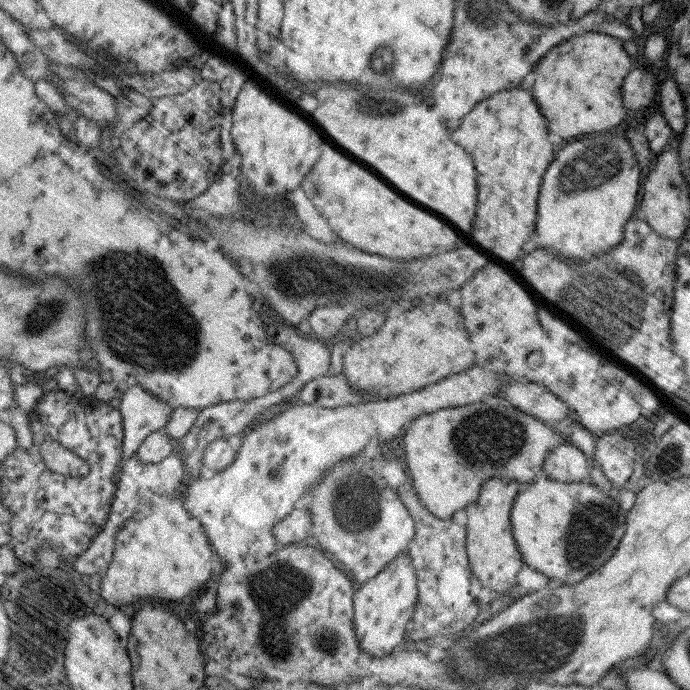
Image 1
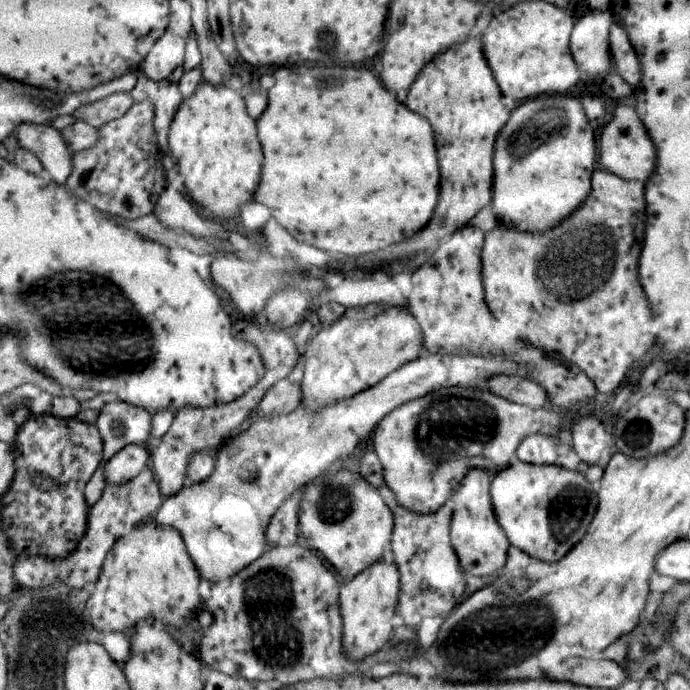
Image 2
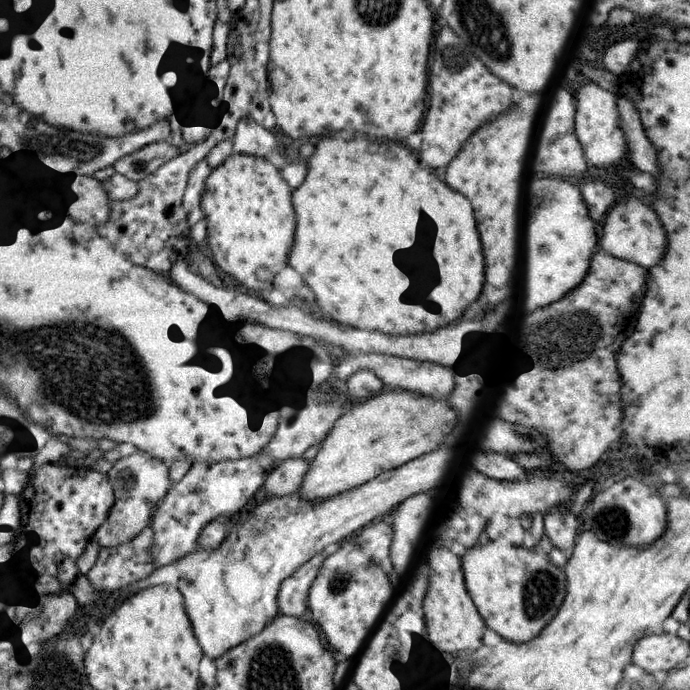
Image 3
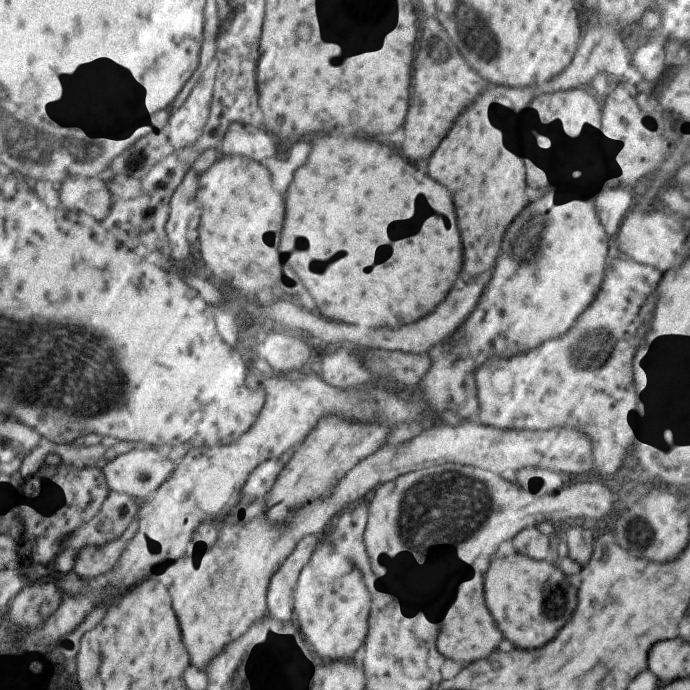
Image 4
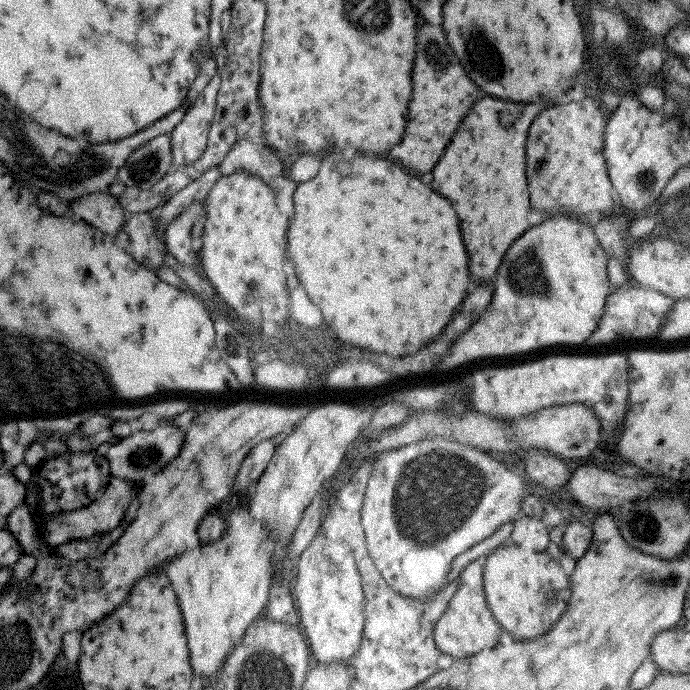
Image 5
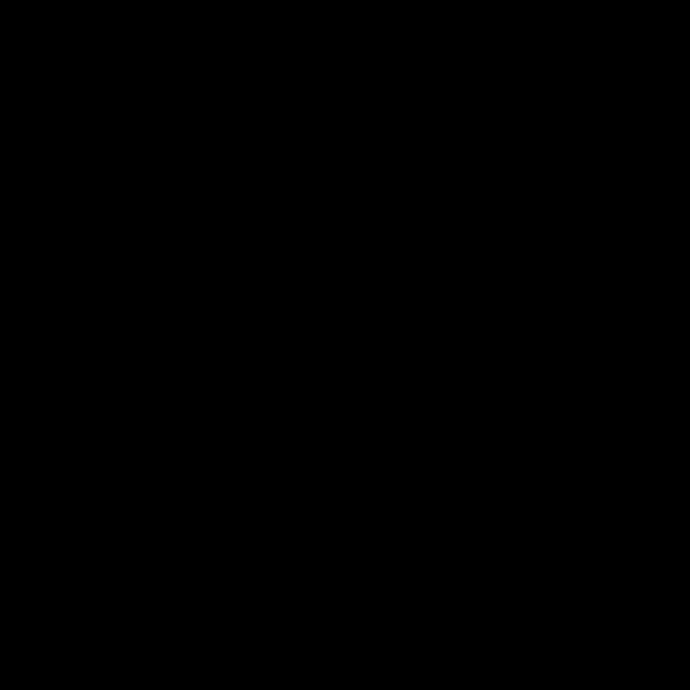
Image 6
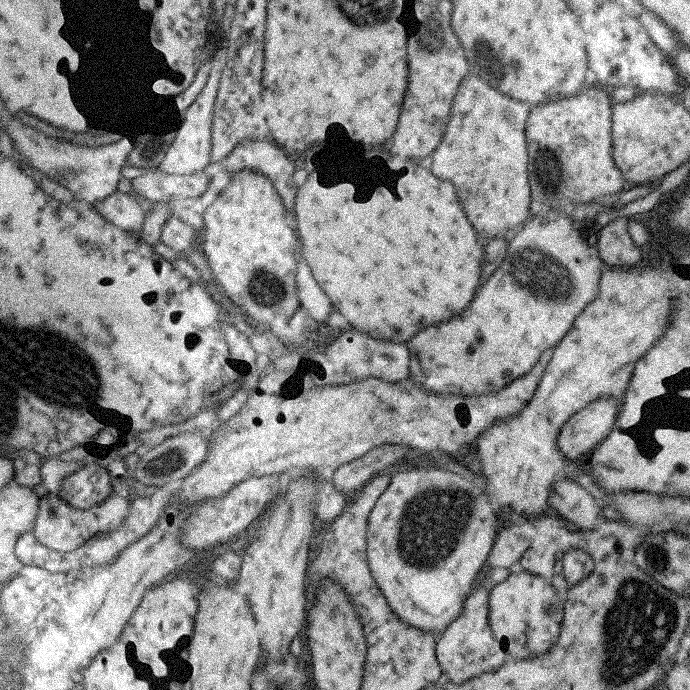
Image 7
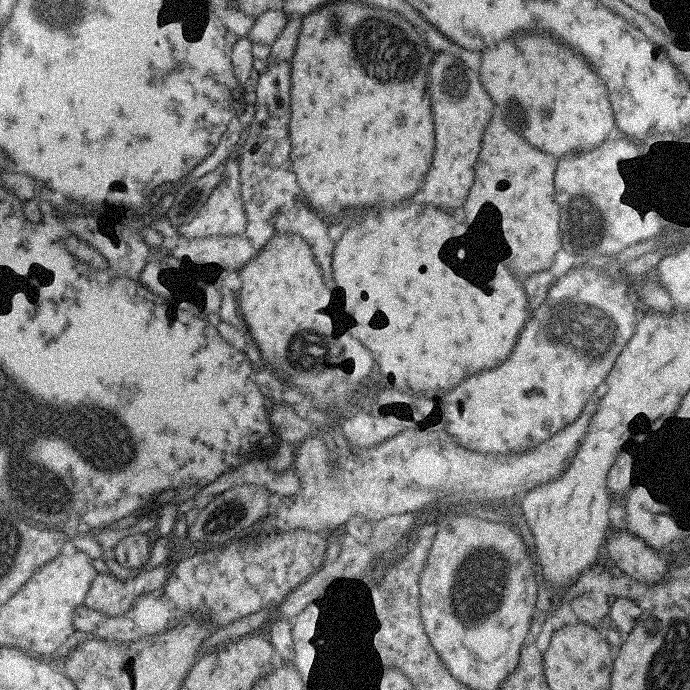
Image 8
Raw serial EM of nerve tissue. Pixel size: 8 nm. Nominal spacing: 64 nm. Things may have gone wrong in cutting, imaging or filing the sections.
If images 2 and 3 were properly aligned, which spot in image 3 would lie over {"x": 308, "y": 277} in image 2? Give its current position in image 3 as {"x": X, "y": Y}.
{"x": 335, "y": 349}

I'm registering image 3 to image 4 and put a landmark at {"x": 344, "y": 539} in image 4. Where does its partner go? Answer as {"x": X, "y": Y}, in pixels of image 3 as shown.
{"x": 365, "y": 546}

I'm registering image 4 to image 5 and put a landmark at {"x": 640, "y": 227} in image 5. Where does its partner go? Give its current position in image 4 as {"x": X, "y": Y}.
{"x": 637, "y": 204}

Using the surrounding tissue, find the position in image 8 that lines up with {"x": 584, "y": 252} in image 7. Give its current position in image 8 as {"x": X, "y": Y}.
{"x": 619, "y": 295}

